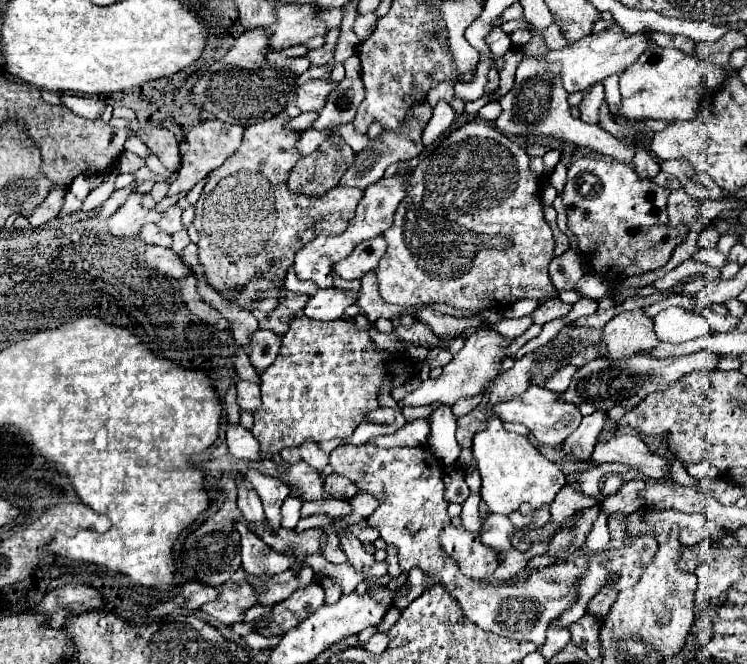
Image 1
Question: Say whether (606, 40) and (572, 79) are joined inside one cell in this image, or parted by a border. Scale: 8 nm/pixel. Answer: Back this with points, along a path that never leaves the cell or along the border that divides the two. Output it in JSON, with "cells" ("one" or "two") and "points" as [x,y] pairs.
{"cells":"one","points":[[593,58]]}

